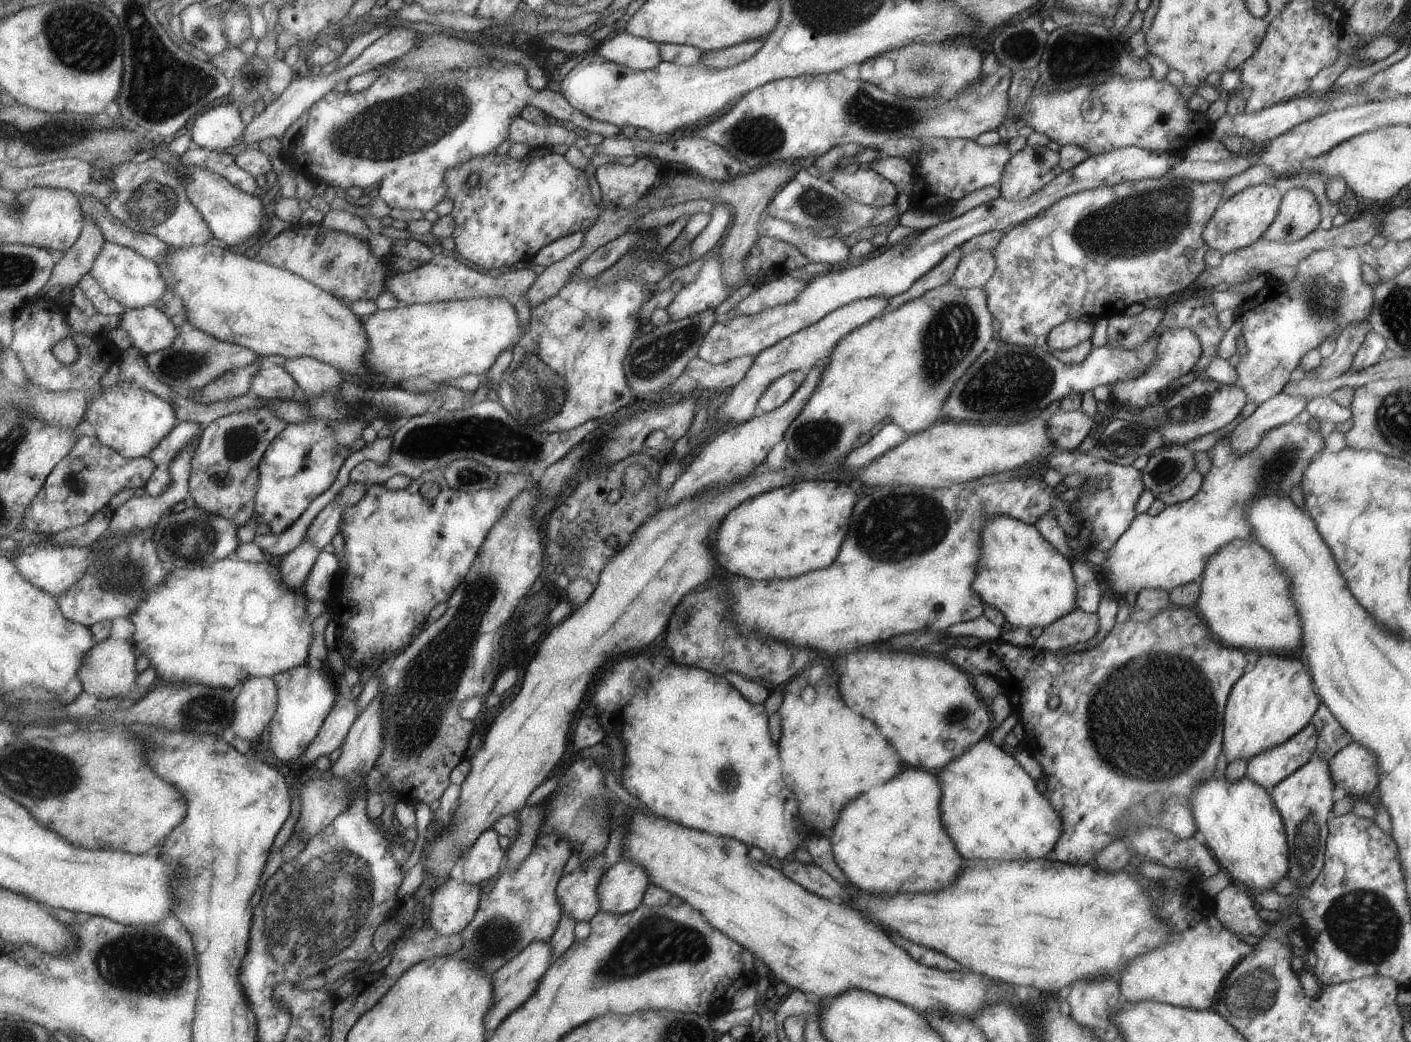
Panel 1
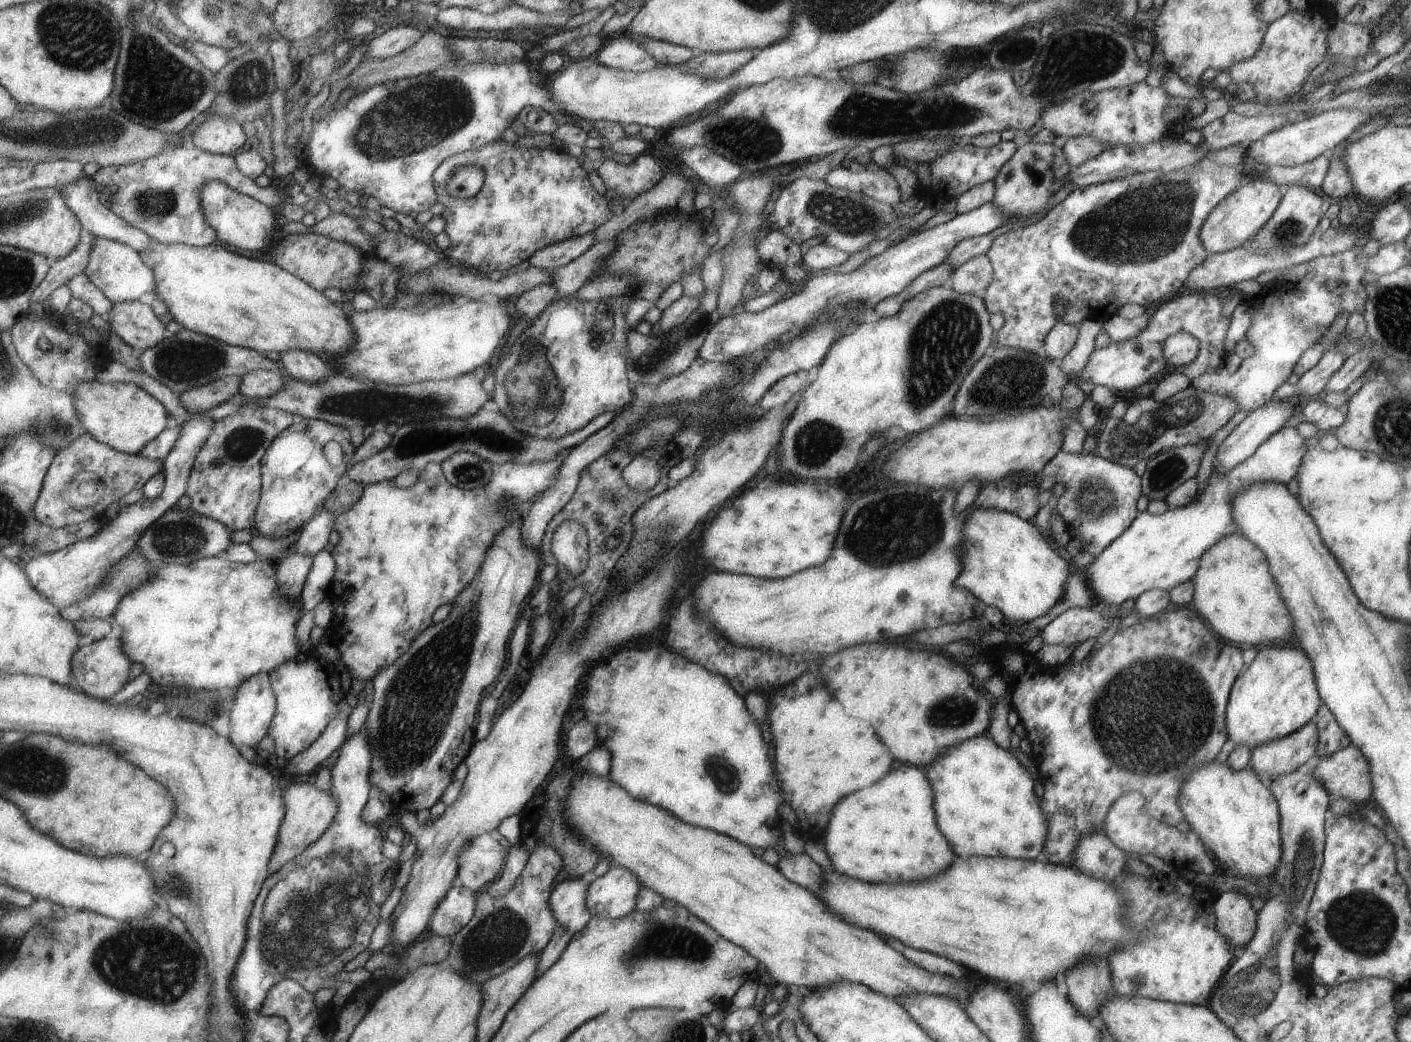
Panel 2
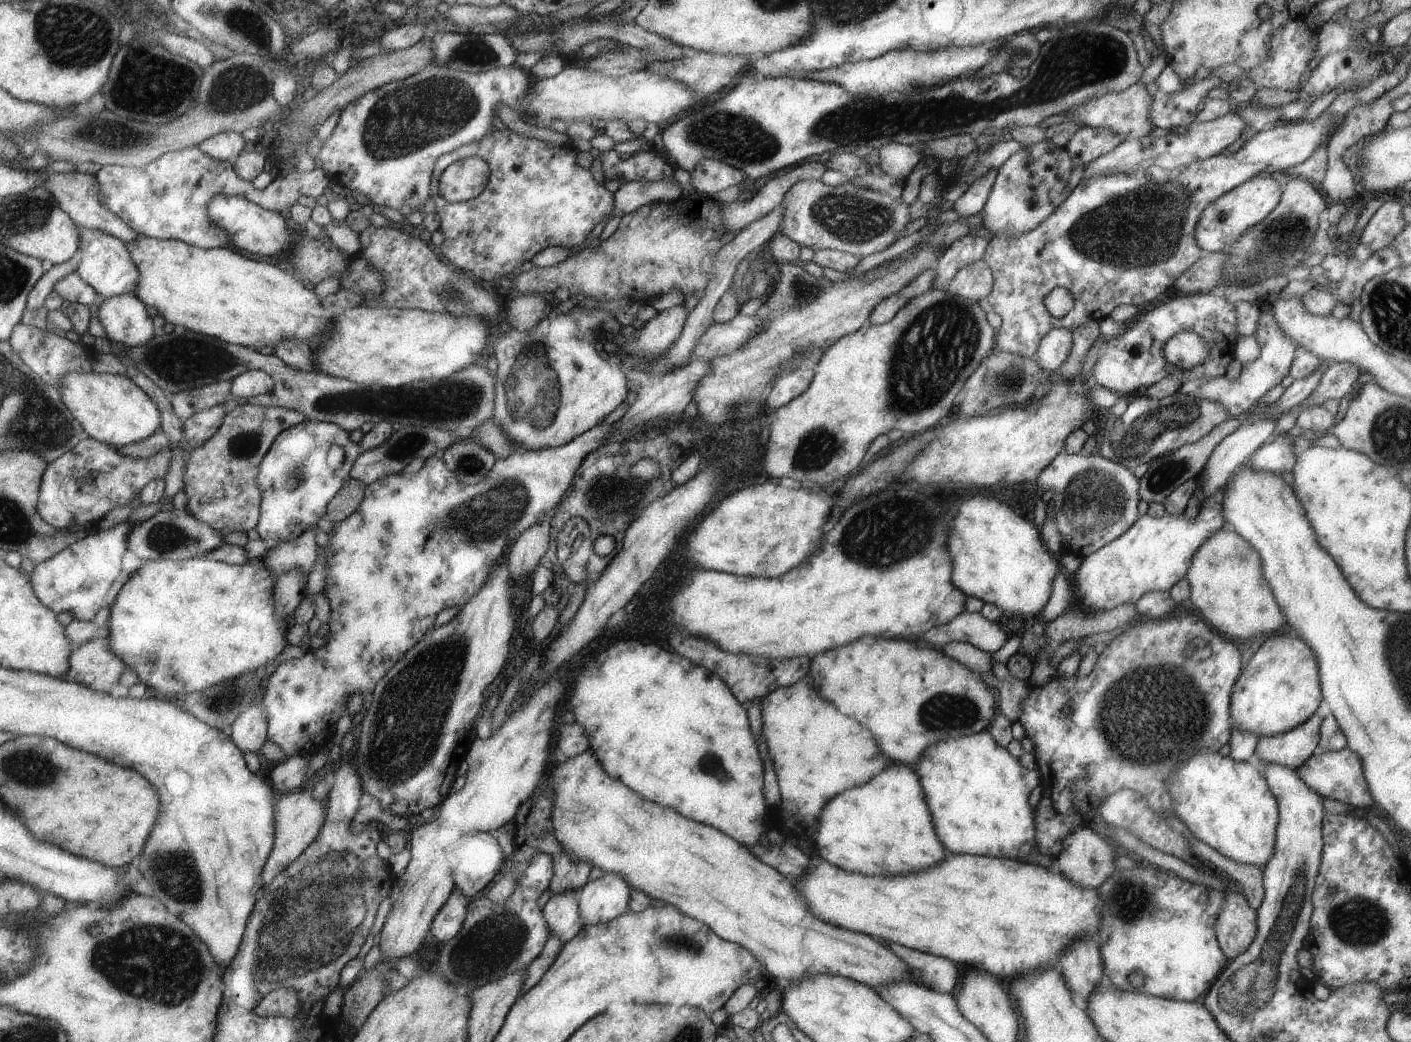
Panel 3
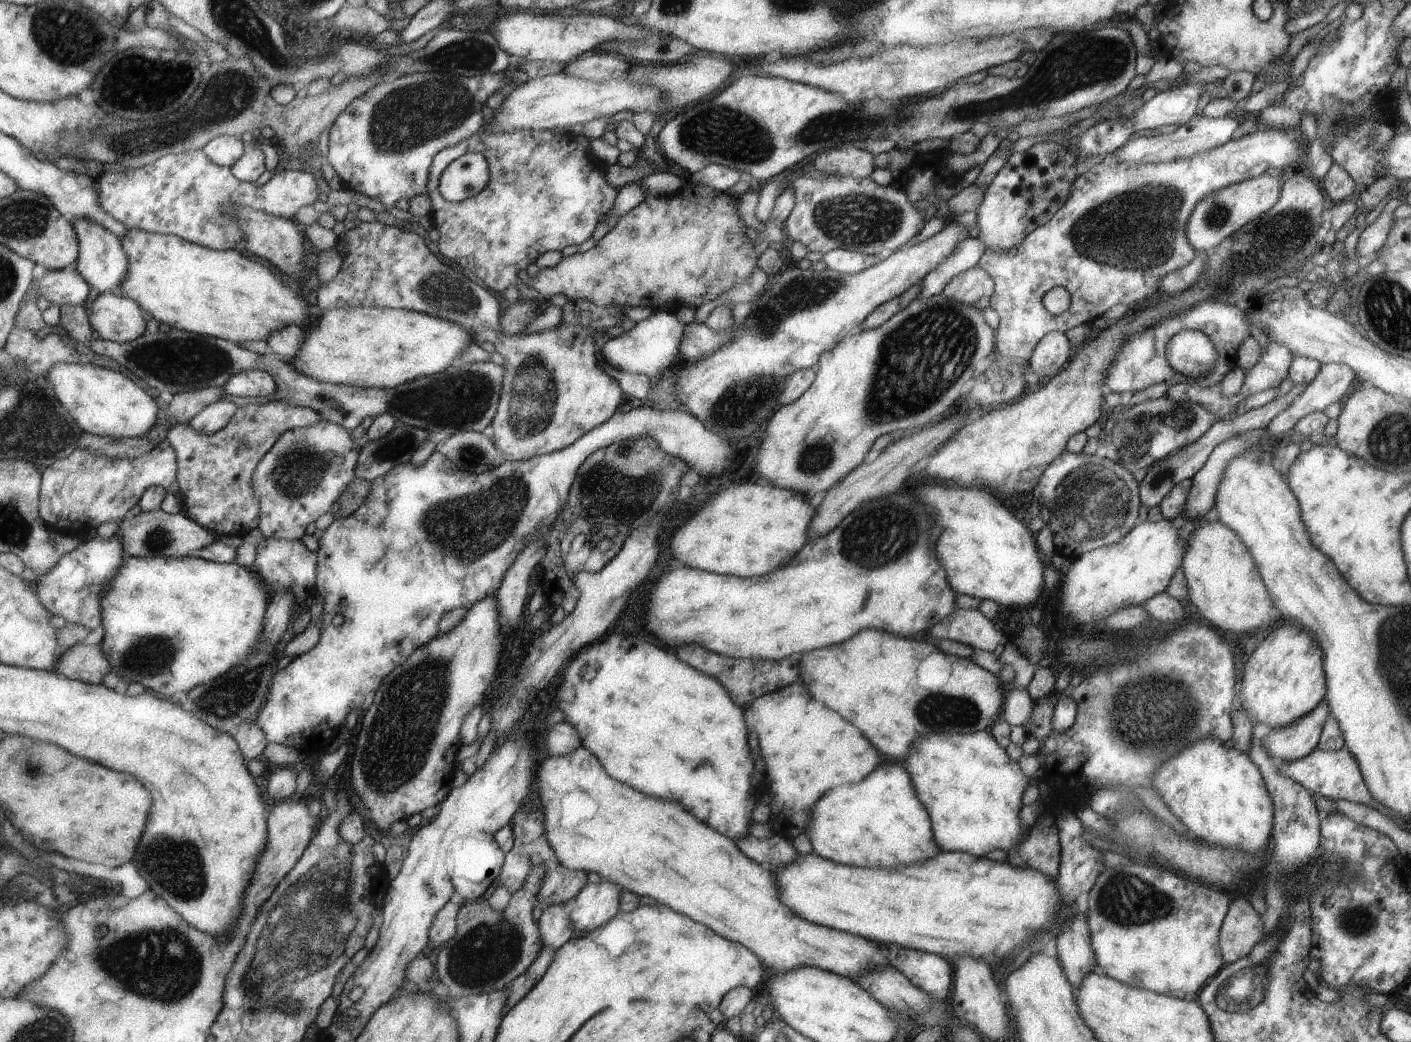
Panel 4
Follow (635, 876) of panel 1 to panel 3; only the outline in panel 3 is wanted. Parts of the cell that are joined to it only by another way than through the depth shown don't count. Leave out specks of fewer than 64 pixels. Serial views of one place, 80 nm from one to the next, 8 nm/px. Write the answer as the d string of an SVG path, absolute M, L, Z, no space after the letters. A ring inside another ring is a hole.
M613 873L587 881L577 890L575 898L583 926L607 922L627 911L629 891L623 879Z

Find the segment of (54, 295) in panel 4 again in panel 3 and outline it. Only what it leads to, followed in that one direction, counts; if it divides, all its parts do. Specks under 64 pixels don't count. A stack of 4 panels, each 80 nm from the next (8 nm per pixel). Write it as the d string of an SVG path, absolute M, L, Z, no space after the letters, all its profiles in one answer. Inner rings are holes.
M77 270L71 271L70 274L64 276L64 278L60 278L55 283L53 290L63 297L64 301L84 305L93 304L93 302L95 302L99 308L106 299L106 297L97 292L97 289L93 288L93 285L83 280L83 277Z

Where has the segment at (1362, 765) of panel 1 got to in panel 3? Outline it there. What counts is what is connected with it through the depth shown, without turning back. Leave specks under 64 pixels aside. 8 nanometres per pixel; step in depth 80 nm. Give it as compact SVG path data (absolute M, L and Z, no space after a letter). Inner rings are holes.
M1346 746L1336 751L1325 751L1321 754L1313 754L1294 768L1295 774L1320 797L1331 800L1339 800L1350 807L1368 808L1375 807L1371 793L1369 792L1361 761L1358 756Z

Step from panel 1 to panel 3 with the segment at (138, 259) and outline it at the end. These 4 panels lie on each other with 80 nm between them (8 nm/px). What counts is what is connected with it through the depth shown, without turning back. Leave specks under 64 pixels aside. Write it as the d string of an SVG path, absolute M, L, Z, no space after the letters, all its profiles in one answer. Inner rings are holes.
M80 227L80 232L82 243L79 252L81 252L82 259L77 271L83 280L88 281L100 295L106 298L113 295L134 294L140 285L141 271L137 268L136 261L133 260L128 244L103 229Z

